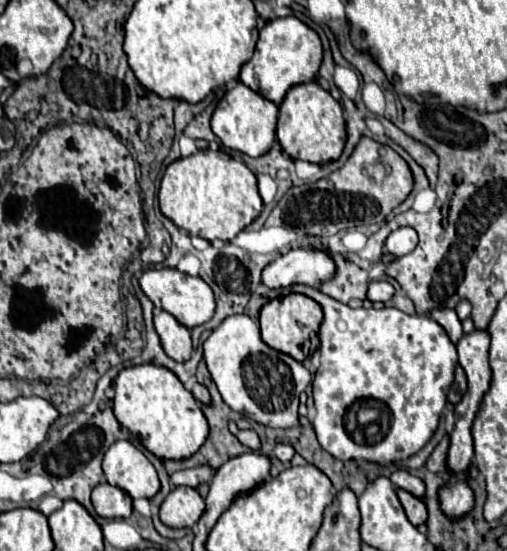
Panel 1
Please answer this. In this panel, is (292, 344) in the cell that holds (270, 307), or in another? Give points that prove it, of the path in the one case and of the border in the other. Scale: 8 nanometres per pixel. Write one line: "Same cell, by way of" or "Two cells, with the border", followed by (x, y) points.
Same cell, by way of (280, 336), (288, 346)

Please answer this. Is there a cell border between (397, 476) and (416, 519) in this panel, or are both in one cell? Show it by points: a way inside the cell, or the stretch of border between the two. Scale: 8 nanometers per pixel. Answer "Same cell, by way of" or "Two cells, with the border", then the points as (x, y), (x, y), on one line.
Two cells, with the border (397, 488), (404, 489), (404, 491), (408, 491), (414, 497), (425, 502)

